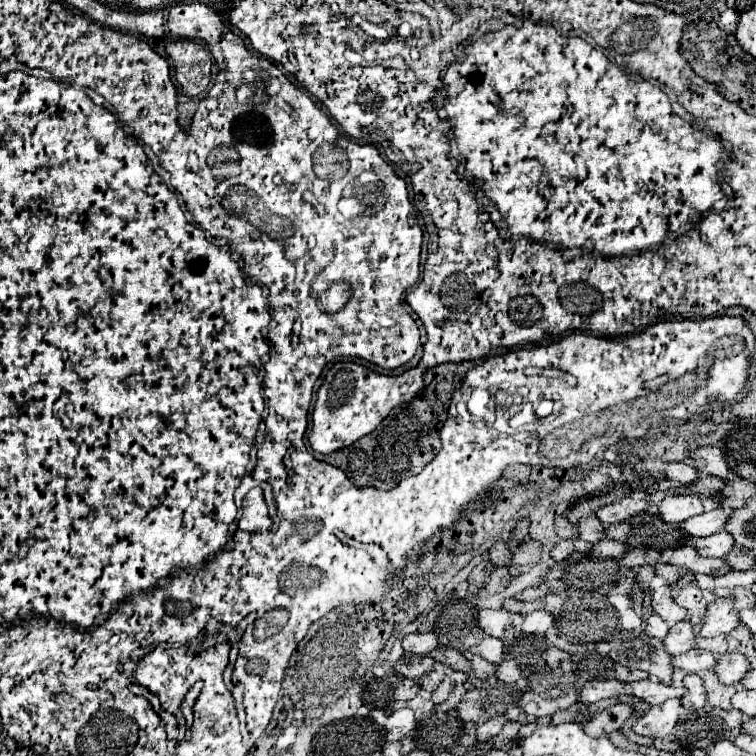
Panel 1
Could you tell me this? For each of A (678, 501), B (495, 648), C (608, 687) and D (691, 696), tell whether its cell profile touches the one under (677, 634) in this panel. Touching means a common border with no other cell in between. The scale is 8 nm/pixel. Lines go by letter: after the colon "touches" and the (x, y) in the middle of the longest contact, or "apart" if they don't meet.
A: apart
B: apart
C: apart
D: apart

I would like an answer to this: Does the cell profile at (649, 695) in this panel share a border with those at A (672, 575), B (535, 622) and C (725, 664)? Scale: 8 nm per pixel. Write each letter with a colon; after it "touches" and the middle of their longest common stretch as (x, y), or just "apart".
A: apart
B: apart
C: apart

